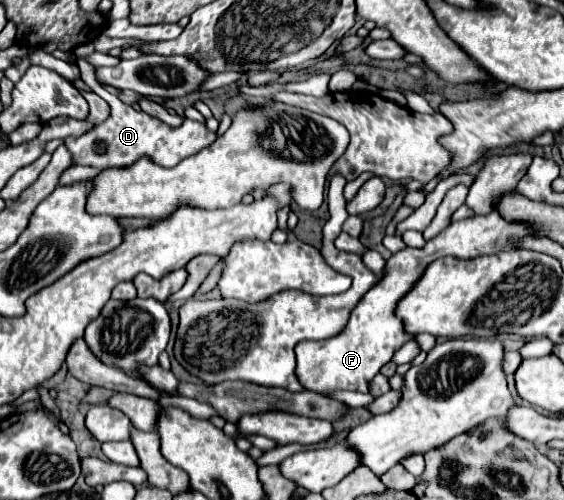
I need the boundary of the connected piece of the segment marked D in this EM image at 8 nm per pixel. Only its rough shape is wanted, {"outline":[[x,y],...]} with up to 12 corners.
{"outline":[[76,47],[82,81],[110,115],[64,141],[74,165],[126,167],[150,155],[174,167],[216,141],[204,123],[170,127],[98,83]]}

